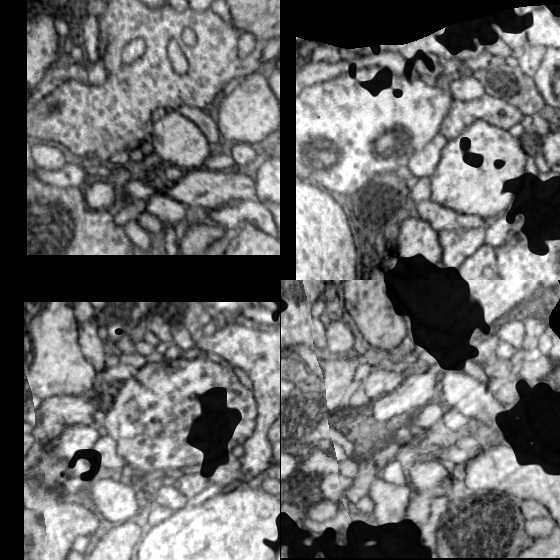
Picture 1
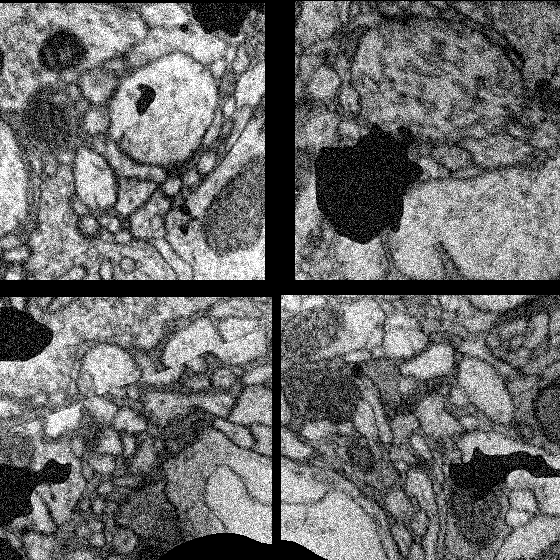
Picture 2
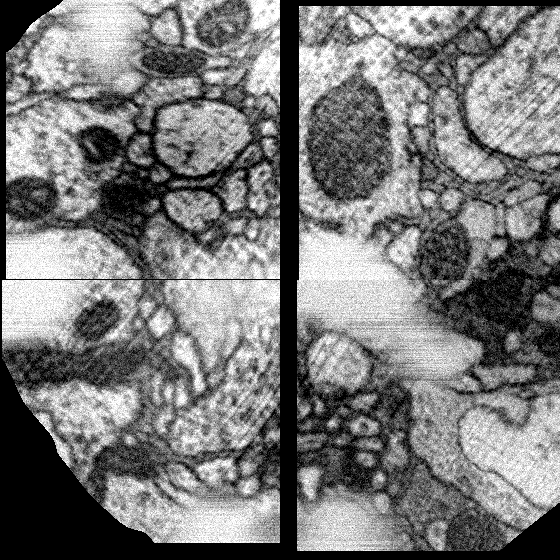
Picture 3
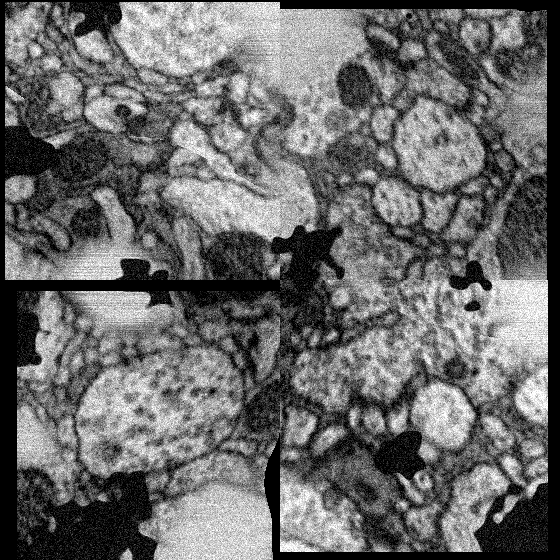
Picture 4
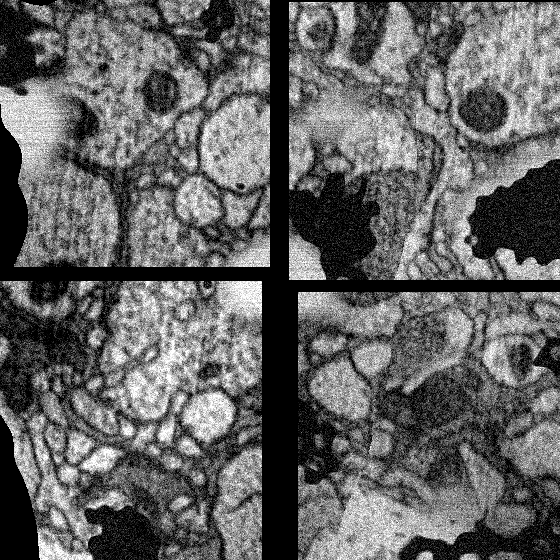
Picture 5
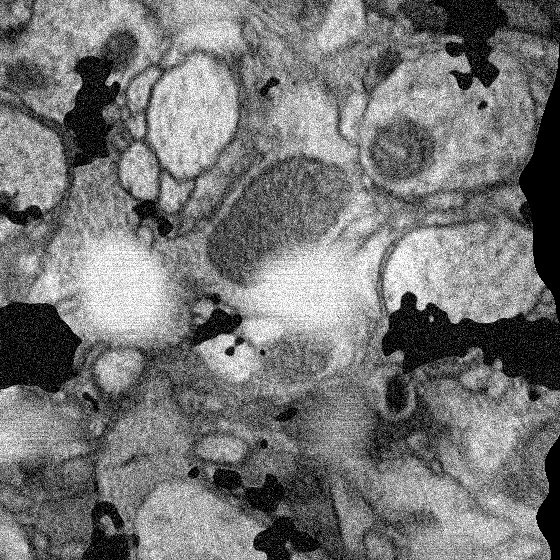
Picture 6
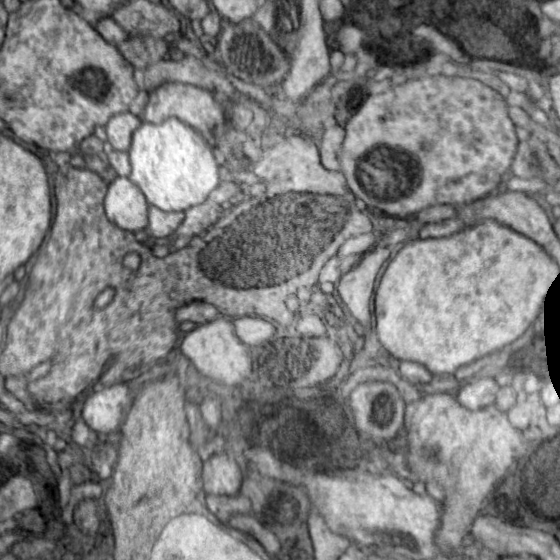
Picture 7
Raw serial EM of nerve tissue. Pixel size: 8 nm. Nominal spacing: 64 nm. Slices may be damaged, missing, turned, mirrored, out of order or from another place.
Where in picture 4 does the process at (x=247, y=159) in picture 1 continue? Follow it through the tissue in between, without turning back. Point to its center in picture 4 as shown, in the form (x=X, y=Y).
(x=531, y=449)

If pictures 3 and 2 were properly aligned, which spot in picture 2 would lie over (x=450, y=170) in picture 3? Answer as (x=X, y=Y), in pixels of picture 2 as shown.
(x=341, y=264)

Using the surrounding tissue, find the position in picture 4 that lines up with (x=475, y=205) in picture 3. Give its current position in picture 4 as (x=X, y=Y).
(x=71, y=80)

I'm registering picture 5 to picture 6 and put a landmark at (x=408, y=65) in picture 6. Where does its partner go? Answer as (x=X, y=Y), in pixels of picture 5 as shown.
(x=473, y=30)

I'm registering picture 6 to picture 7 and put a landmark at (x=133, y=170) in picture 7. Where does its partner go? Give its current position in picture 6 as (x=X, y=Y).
(x=149, y=131)

